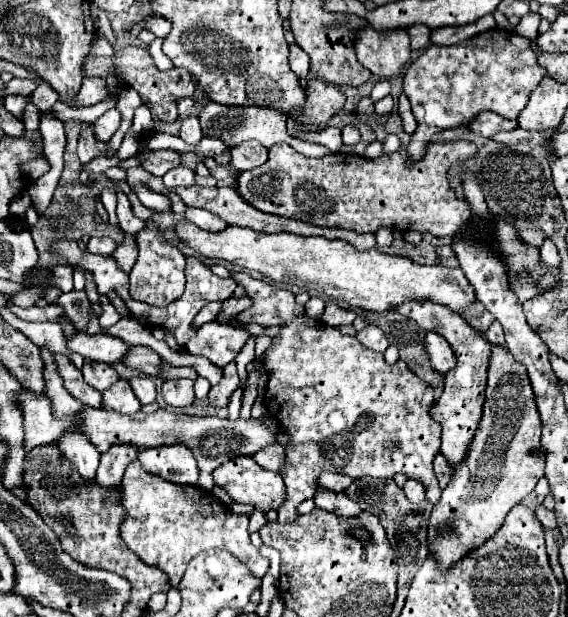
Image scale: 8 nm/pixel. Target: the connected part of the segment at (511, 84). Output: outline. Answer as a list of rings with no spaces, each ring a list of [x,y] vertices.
[[[488,30],[454,46],[432,44],[418,60],[412,62],[404,76],[404,94],[412,104],[418,128],[406,146],[406,166],[414,166],[432,134],[468,126],[480,112],[492,110],[508,120],[516,120],[526,106],[530,92],[546,76],[546,70],[536,62],[532,42],[510,30]]]

